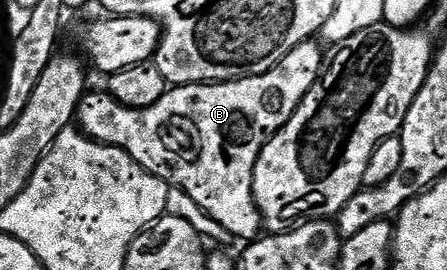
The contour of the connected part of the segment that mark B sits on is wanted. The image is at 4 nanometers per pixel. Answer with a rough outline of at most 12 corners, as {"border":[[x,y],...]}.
{"border":[[299,43],[263,75],[75,121],[187,191],[230,238],[263,233],[255,163],[321,76]]}

